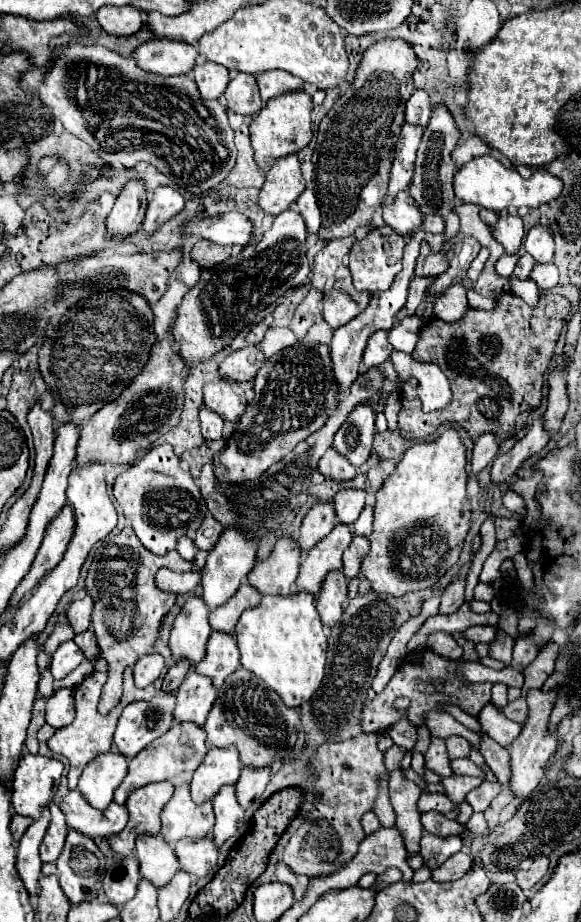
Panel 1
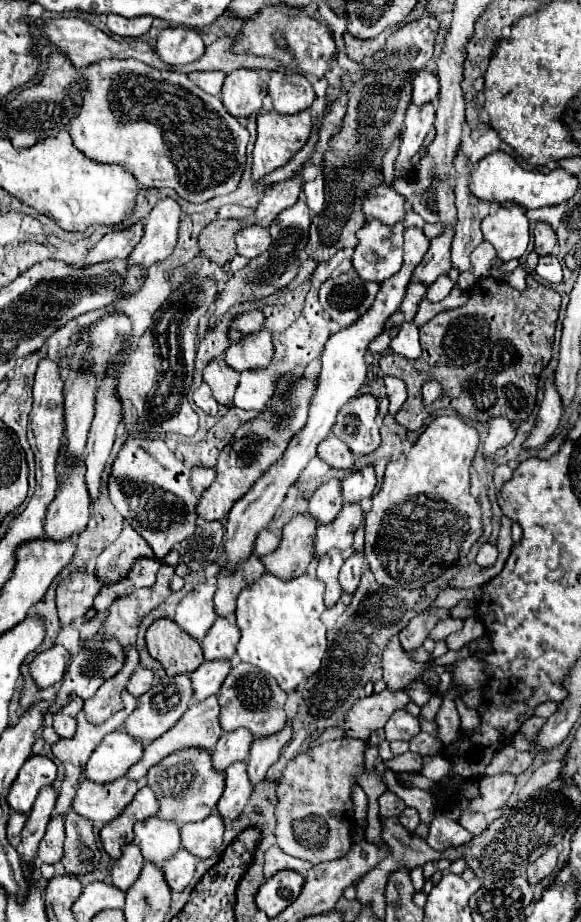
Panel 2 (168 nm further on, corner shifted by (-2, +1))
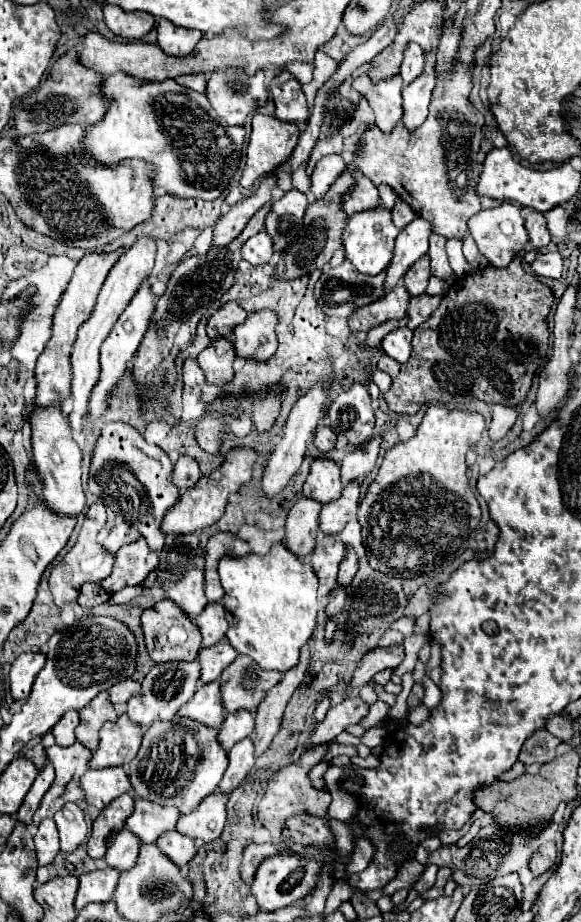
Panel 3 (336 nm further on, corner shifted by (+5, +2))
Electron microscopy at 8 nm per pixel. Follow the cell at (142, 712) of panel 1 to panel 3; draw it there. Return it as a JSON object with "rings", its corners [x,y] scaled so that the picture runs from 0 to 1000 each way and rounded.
{"rings":[[[341,716],[334,718],[282,718],[265,720],[265,725],[244,738],[244,748],[238,755],[220,759],[220,777],[234,785],[255,790],[265,781],[296,781],[313,764],[320,764],[341,744]]]}

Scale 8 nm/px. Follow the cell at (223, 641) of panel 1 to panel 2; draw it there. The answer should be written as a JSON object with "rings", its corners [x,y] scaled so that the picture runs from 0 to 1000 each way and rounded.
{"rings":[[[373,671],[367,680],[360,682],[360,689],[346,697],[353,717],[367,715],[387,715],[394,717],[408,706],[408,693],[411,693],[411,680],[394,671]]]}

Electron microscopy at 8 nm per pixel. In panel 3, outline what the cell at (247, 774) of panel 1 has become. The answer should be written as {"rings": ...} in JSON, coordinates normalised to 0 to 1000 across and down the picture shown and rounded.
{"rings":[[[523,701],[513,722],[506,722],[506,727],[496,727],[485,733],[485,738],[468,748],[458,751],[458,757],[444,766],[444,770],[441,770],[441,792],[437,792],[441,820],[448,820],[465,809],[468,800],[482,792],[489,768],[492,768],[496,759],[503,757],[506,748],[523,738],[523,731],[530,727],[530,718],[534,718],[534,701]]]}

